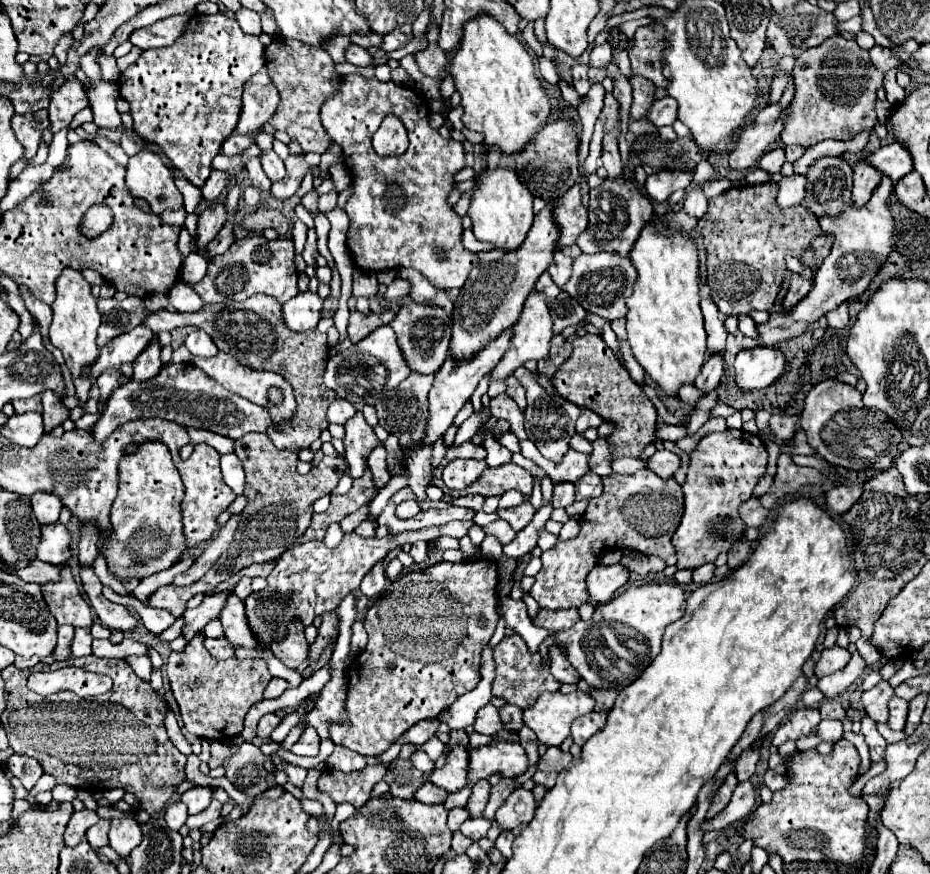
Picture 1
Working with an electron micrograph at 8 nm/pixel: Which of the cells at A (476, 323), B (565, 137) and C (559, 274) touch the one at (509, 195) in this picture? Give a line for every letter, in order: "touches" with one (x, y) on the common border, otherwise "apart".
A: touches (525, 236)
B: touches (523, 184)
C: apart

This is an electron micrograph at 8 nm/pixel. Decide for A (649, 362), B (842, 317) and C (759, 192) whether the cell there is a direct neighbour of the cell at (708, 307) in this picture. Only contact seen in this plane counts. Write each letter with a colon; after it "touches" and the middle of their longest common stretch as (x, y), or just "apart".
A: touches (703, 325)
B: apart
C: touches (715, 304)

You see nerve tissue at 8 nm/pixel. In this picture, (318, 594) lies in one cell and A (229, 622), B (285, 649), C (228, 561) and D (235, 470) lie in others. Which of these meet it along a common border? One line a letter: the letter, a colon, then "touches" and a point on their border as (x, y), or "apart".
A: touches (248, 626)
B: touches (287, 629)
C: touches (286, 550)
D: apart

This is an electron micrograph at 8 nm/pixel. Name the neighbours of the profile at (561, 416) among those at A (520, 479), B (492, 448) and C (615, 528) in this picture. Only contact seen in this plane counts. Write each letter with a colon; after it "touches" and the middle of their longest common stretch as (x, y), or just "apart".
A: apart
B: apart
C: apart

